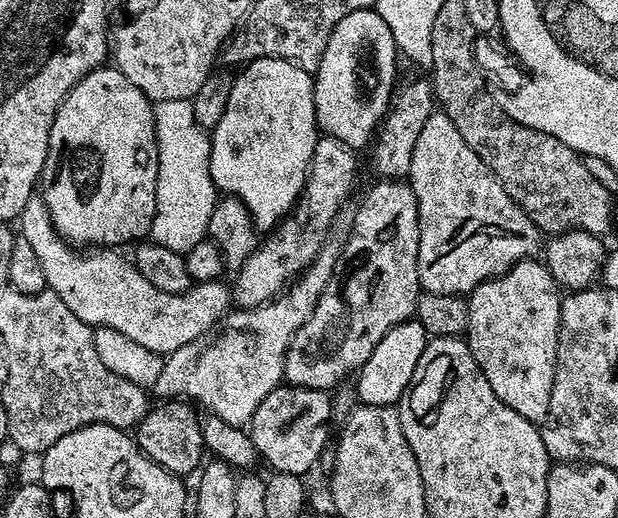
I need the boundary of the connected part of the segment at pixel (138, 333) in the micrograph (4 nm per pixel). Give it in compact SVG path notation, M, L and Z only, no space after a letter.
M40 197L31 198L27 205L23 205L19 216L20 223L20 238L26 239L30 242L31 249L35 249L35 257L39 257L39 265L43 269L46 288L56 293L63 301L63 305L67 305L67 309L71 309L71 313L79 317L79 321L89 324L94 329L98 327L115 329L123 333L123 337L131 337L135 345L143 345L143 349L151 349L156 355L167 356L191 341L208 336L218 326L217 319L223 318L228 313L229 307L231 308L231 291L226 284L224 287L224 282L198 283L181 295L163 293L163 289L155 289L155 285L149 284L147 277L139 273L135 264L126 256L124 259L120 255L120 250L74 249L58 235L47 205Z

